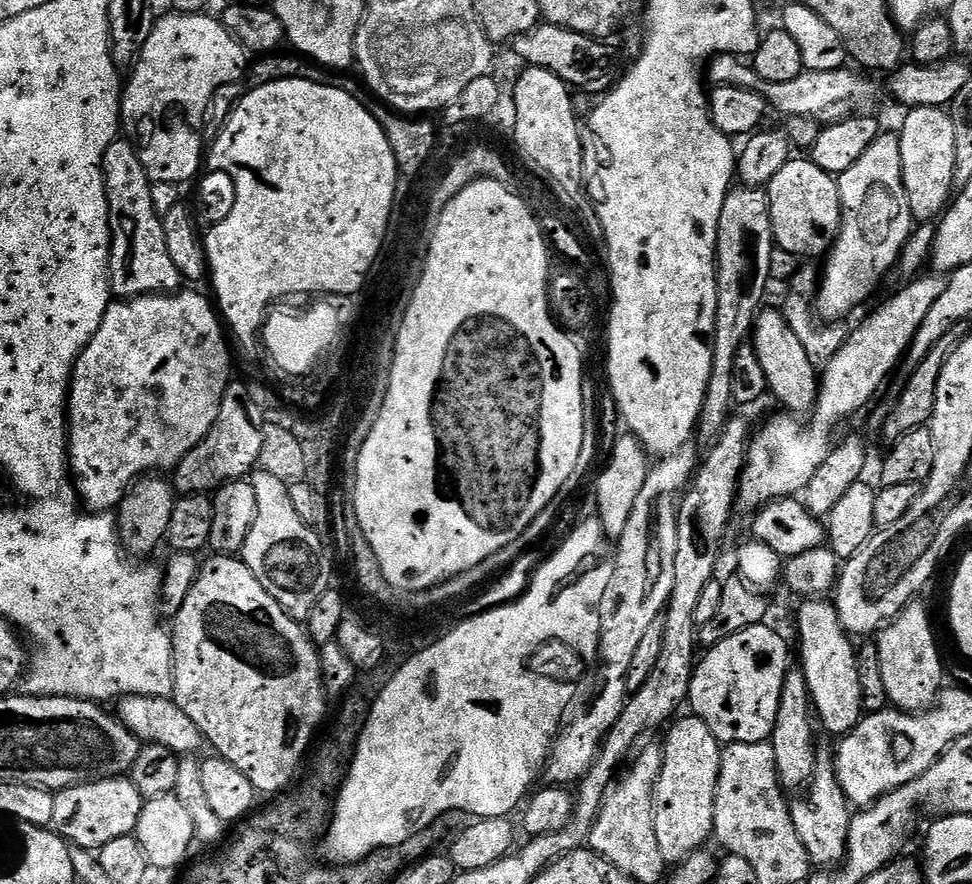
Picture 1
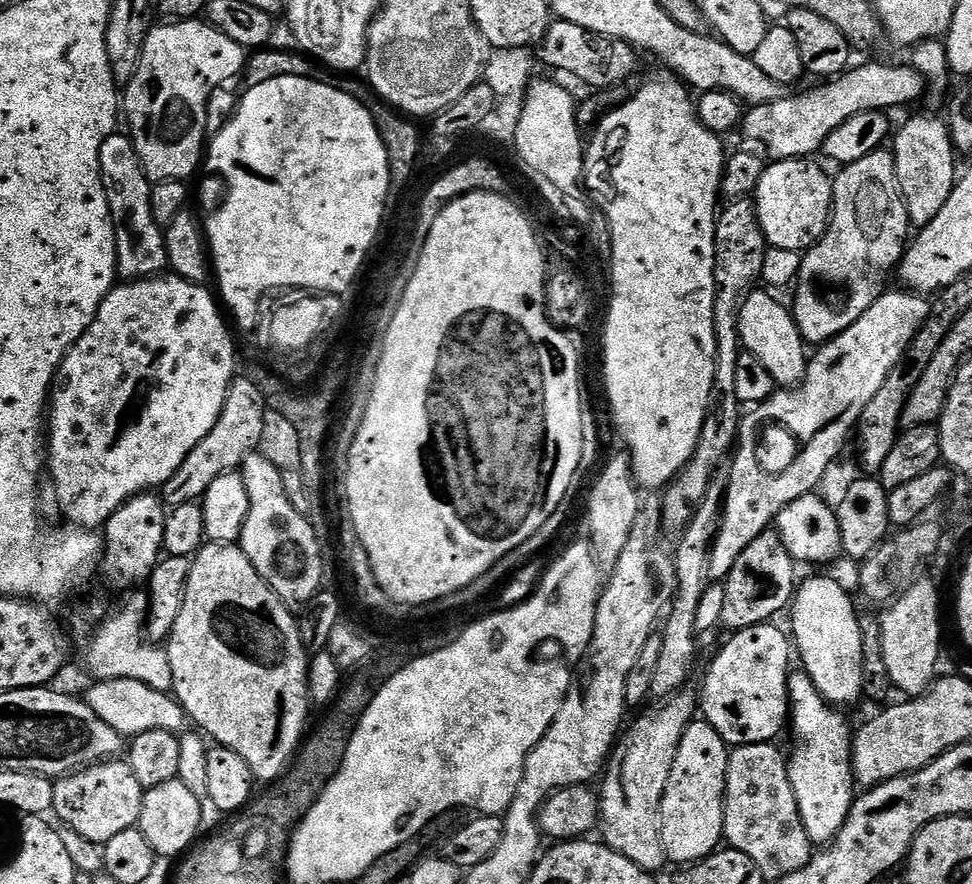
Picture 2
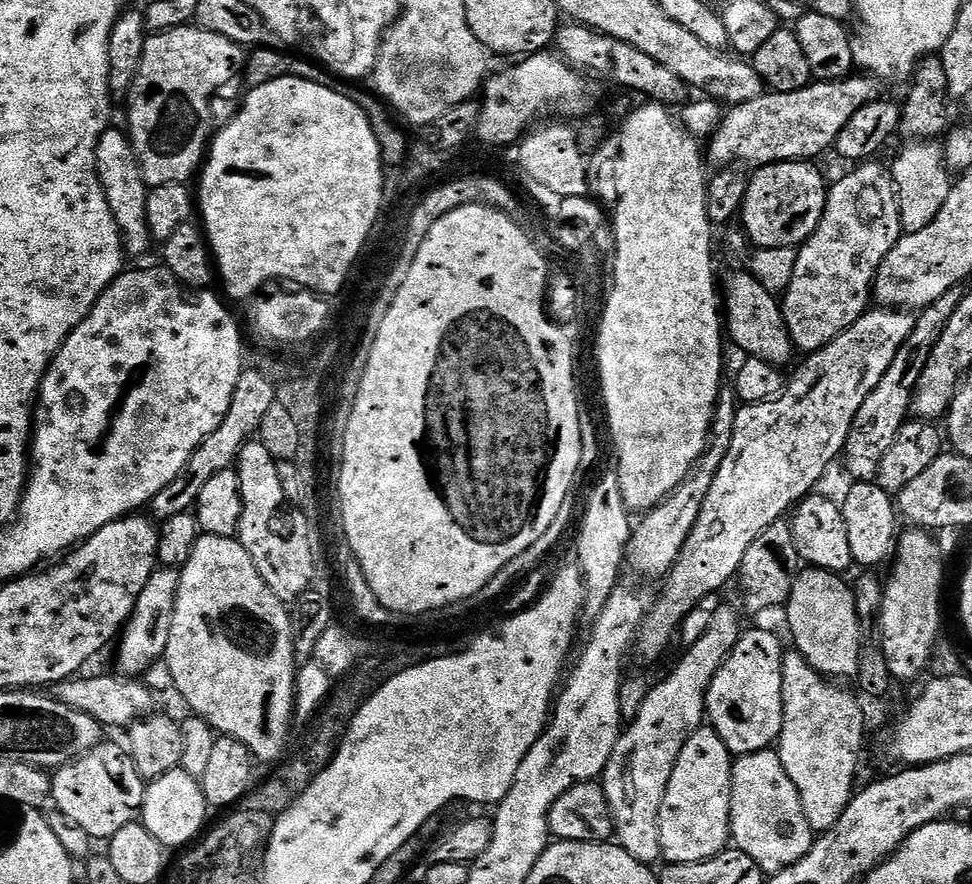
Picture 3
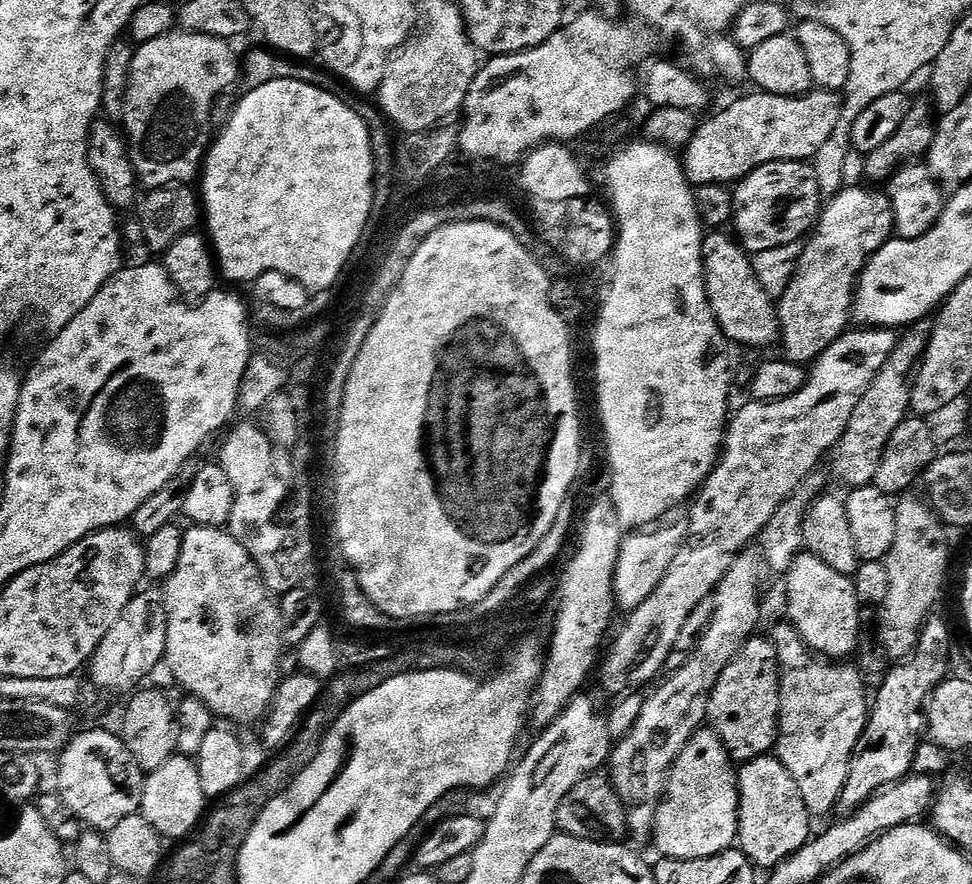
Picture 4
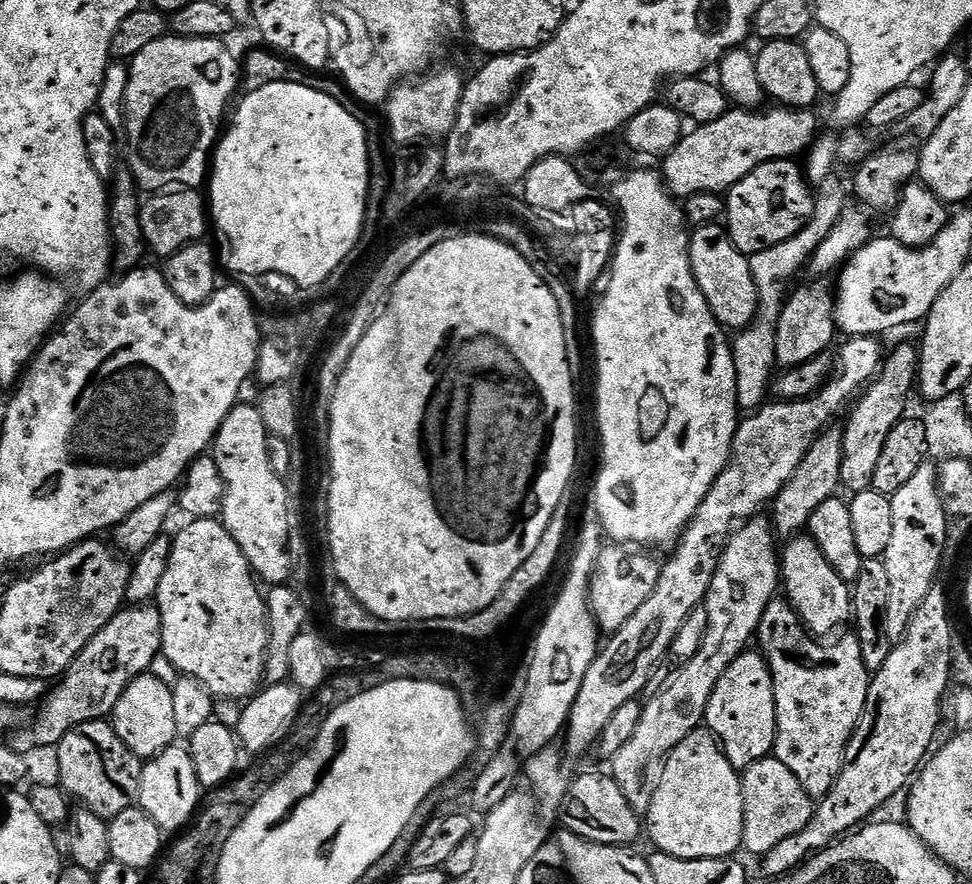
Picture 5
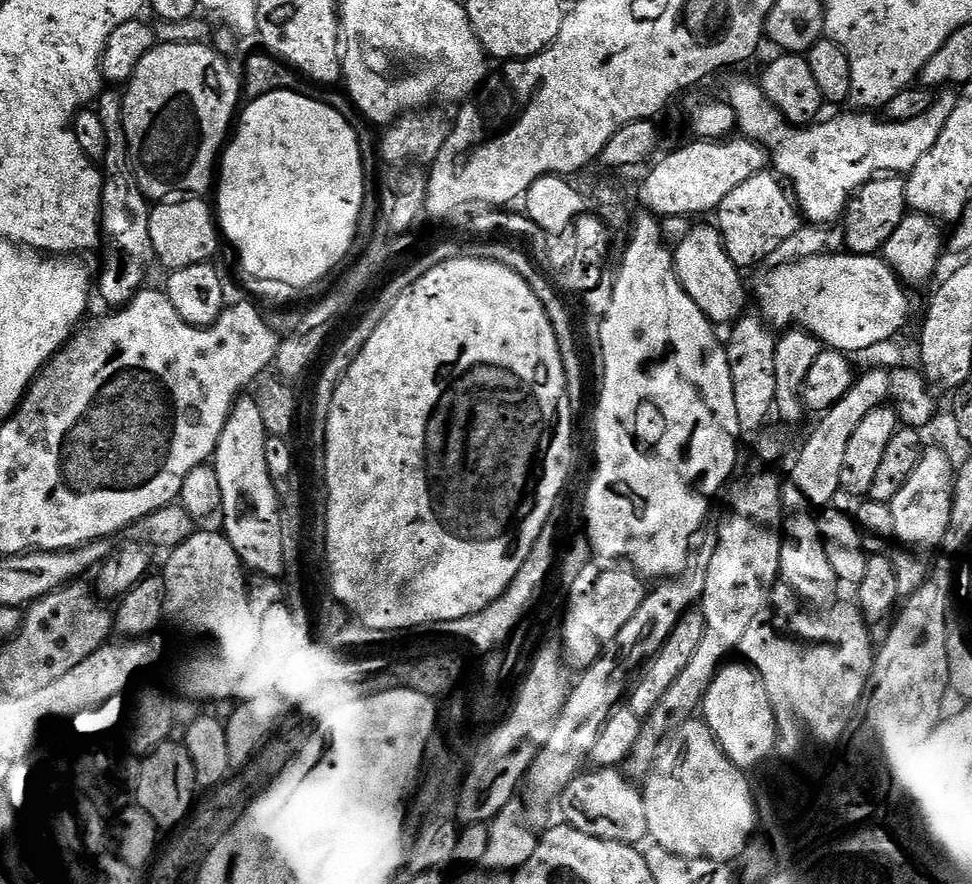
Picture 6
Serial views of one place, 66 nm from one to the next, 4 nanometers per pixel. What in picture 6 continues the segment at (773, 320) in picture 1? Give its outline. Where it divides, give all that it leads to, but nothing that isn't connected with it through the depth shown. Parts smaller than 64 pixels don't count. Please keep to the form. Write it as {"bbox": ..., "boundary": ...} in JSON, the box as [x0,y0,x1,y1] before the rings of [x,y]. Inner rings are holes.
{"bbox":[674,223,750,326],"boundary":[[[693,223],[688,233],[681,236],[674,248],[676,272],[684,289],[698,306],[708,315],[713,325],[725,326],[745,315],[744,299],[750,296],[750,292],[744,289],[744,280],[741,269],[732,261],[726,250],[723,238],[720,237],[720,229],[715,223]]]}

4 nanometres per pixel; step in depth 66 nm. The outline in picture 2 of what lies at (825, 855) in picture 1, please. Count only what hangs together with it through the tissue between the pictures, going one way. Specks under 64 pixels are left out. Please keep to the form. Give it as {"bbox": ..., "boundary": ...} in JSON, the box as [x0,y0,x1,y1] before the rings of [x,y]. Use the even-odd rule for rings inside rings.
{"bbox":[788,671,858,846],"boundary":[[[796,671],[788,678],[788,702],[790,728],[796,731],[800,741],[792,756],[790,752],[788,760],[790,786],[794,786],[794,798],[798,798],[798,814],[802,814],[802,826],[806,826],[806,834],[813,845],[827,846],[838,830],[842,830],[858,792],[856,776],[852,773],[854,728],[848,725],[839,707],[822,698],[807,672]]]}

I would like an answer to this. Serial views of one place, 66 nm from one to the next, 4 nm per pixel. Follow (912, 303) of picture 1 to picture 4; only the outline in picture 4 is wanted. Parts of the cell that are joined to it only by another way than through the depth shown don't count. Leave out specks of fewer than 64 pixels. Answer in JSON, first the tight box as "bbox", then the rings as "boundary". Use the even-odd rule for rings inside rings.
{"bbox":[599,329,898,698],"boundary":[[[893,329],[855,330],[845,332],[820,355],[809,369],[807,381],[797,394],[780,400],[747,401],[748,404],[737,413],[735,411],[729,419],[720,459],[693,499],[692,517],[686,520],[684,541],[680,544],[678,554],[674,554],[674,562],[670,562],[670,570],[666,570],[666,578],[658,582],[658,590],[654,590],[654,594],[650,594],[642,606],[627,613],[628,621],[624,629],[617,634],[608,657],[606,652],[599,665],[600,684],[612,698],[633,691],[636,684],[651,685],[665,671],[664,663],[668,655],[673,655],[678,634],[682,634],[682,626],[686,626],[686,618],[690,618],[694,606],[711,597],[736,557],[751,545],[748,544],[751,540],[753,543],[759,537],[766,522],[774,518],[774,510],[778,510],[819,467],[817,465],[827,452],[829,455],[839,445],[855,407],[862,400],[862,394],[870,388],[870,383],[885,365],[898,339]]]}

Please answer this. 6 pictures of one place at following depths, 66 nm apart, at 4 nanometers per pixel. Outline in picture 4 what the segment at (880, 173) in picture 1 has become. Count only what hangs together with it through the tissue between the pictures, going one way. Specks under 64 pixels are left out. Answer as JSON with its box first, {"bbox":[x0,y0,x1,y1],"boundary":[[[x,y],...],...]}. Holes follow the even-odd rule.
{"bbox":[778,186,894,366],"boundary":[[[845,186],[823,205],[818,220],[818,230],[813,231],[804,244],[804,253],[800,255],[800,264],[796,267],[796,277],[790,282],[790,286],[786,286],[786,294],[778,298],[779,343],[784,344],[783,355],[792,363],[805,366],[819,359],[836,339],[849,331],[850,313],[854,308],[860,275],[864,273],[868,259],[894,236],[892,200],[884,190],[875,192],[872,188]]]}

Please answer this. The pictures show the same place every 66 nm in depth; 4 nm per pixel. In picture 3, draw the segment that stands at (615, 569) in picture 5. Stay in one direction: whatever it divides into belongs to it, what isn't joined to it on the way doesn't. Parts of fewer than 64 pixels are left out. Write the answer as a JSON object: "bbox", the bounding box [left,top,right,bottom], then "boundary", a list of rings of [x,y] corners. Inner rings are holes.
{"bbox":[626,387,737,578],"boundary":[[[721,387],[716,399],[716,413],[712,416],[712,425],[708,431],[708,447],[705,448],[700,461],[696,463],[688,479],[682,481],[661,504],[648,509],[641,519],[645,520],[641,524],[639,521],[633,527],[626,557],[629,569],[632,567],[636,572],[645,572],[648,576],[664,578],[676,565],[676,559],[682,554],[686,538],[690,538],[690,530],[694,530],[694,522],[698,522],[698,514],[702,510],[706,494],[709,493],[715,475],[718,474],[719,467],[722,465],[722,460],[726,458],[727,451],[730,449],[737,409],[735,387]]]}

